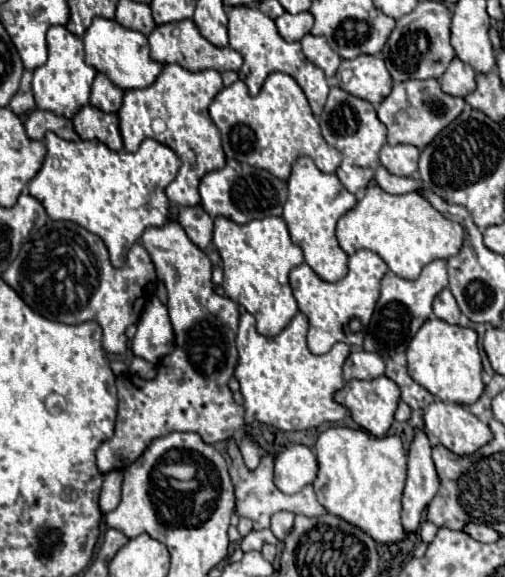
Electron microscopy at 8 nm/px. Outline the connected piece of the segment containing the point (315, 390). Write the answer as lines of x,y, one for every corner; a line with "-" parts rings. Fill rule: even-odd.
250,313
240,315
236,349
238,365
236,379
244,395
244,421
260,421
280,431
307,430
322,423
344,419
346,407
336,403
334,393
344,387
342,365
350,355
350,345
336,343
326,355
314,355
306,347
308,317
298,313
288,327
276,337
264,337
256,331
256,321

